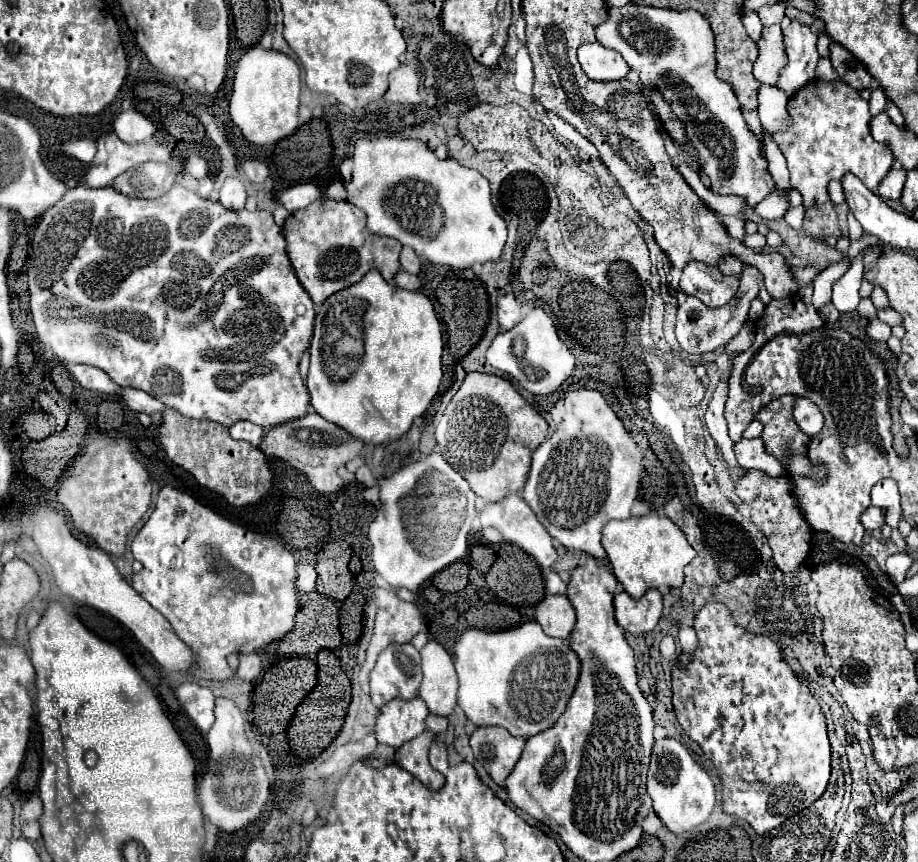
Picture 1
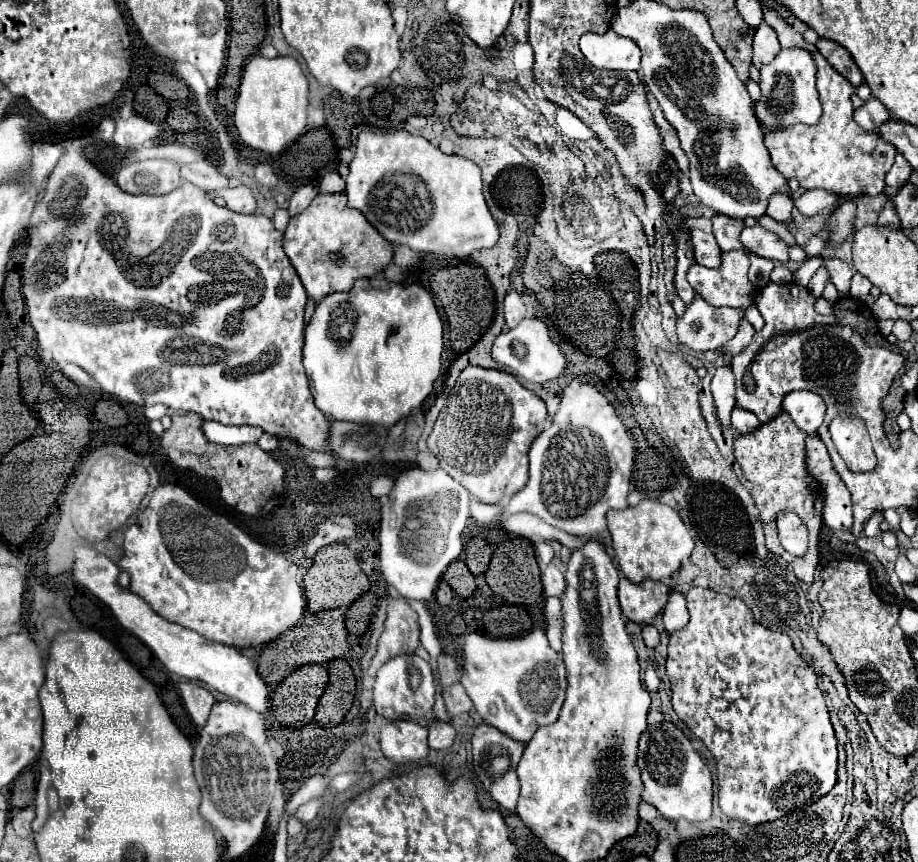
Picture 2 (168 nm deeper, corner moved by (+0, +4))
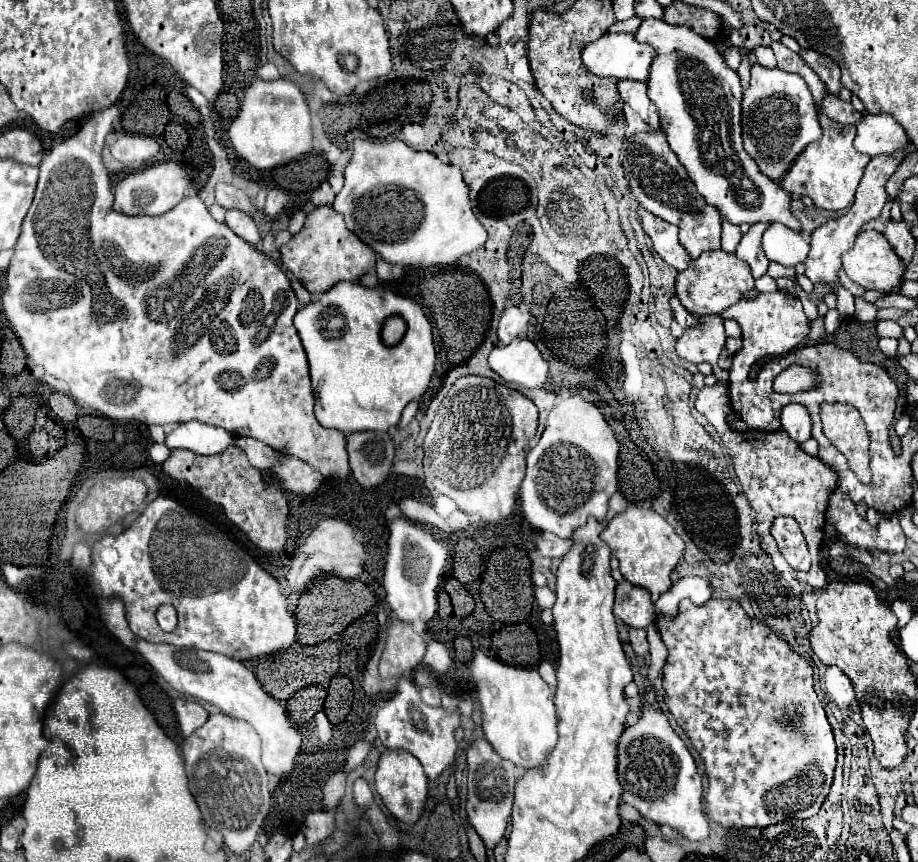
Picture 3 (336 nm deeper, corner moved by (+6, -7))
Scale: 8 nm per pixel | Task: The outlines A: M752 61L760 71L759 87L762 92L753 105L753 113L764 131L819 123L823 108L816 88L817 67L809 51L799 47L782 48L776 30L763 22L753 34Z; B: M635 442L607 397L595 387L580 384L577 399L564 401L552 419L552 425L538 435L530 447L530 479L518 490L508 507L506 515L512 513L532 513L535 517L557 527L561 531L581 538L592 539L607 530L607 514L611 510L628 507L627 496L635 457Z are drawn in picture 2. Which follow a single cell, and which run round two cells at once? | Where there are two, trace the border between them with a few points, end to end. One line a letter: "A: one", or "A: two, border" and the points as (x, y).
A: two, border (783, 48), (771, 61), (758, 67)
B: one

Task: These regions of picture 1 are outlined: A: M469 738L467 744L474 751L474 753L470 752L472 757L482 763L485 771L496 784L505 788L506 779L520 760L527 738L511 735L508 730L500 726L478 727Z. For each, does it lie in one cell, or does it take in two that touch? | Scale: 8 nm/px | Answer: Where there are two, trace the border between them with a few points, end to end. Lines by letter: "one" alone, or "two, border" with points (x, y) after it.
A: one

